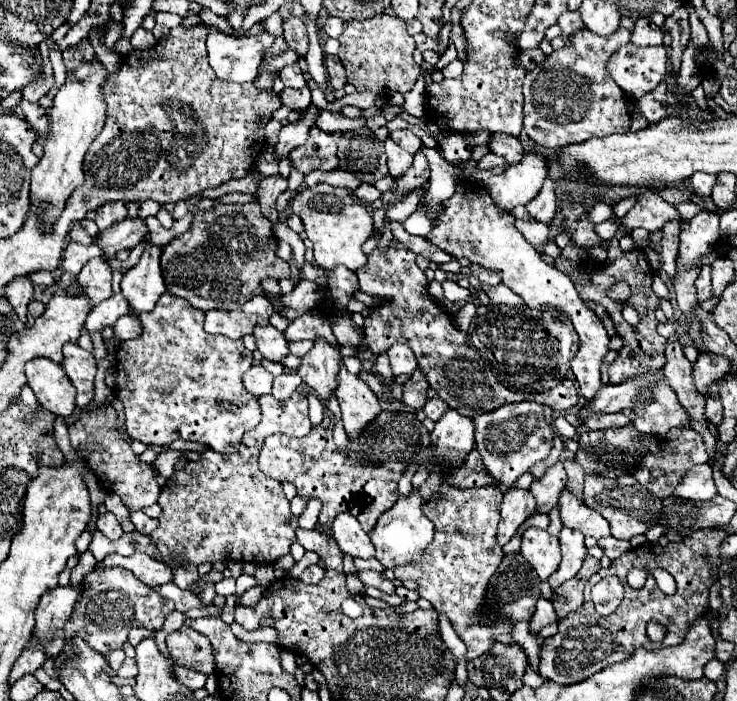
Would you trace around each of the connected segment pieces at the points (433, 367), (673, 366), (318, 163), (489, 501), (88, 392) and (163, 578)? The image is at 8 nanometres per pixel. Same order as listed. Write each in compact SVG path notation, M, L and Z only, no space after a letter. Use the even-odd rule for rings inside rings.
M391 240L387 250L375 248L369 254L369 264L357 272L359 290L375 298L375 306L371 306L371 314L365 318L365 344L375 354L385 354L395 342L407 344L419 362L419 370L425 374L429 386L437 390L437 396L445 400L451 408L461 412L463 416L475 418L481 412L489 412L499 408L501 404L515 400L537 400L539 404L547 404L551 408L569 410L577 404L575 392L527 392L519 384L505 384L505 380L497 380L493 372L483 364L477 350L467 346L467 332L459 330L447 310L443 310L437 302L431 300L427 288L427 276L415 264L415 254L409 252L401 242Z
M679 336L669 338L667 340L667 364L663 368L663 374L667 378L667 384L675 390L679 402L693 416L693 426L691 428L697 430L703 436L703 442L705 442L707 452L709 452L709 458L713 462L715 452L717 452L717 438L707 430L705 400L701 400L701 396L697 396L697 390L693 388L691 368L693 368L693 364L685 358L683 346L679 342Z
M317 126L311 128L309 140L307 144L291 150L289 154L293 166L303 172L309 174L313 170L323 170L329 172L333 168L337 168L337 144L331 132L323 132Z
M439 488L439 498L431 498L423 512L435 522L435 540L425 550L419 564L403 564L395 568L395 578L401 582L415 580L419 584L421 598L427 598L437 612L443 612L453 624L457 636L467 646L467 658L479 658L495 646L497 634L509 634L513 630L511 620L485 620L485 598L493 572L497 570L503 550L497 544L499 504L503 494L495 488Z
M65 344L63 348L63 370L67 372L69 380L73 382L73 386L77 388L77 406L79 408L87 408L93 400L93 380L95 380L95 372L97 372L97 360L93 358L91 352L83 350L77 344Z
M135 552L129 558L119 556L119 554L109 554L109 556L105 556L103 562L97 562L95 570L99 572L99 570L105 570L105 568L117 568L117 566L125 568L125 570L131 570L147 586L157 586L157 584L171 582L171 570L163 562L157 562L143 552Z

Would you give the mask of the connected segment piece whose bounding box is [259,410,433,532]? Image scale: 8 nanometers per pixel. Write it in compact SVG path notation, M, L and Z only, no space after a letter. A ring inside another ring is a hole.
M411 410L381 412L373 422L367 424L357 440L351 442L351 450L341 450L333 442L333 428L335 416L327 412L323 422L313 426L303 438L291 438L285 434L273 434L265 438L259 470L277 482L295 484L297 496L301 496L305 502L313 498L321 500L323 508L319 514L319 526L331 528L337 514L349 512L359 520L365 532L373 532L379 516L395 506L399 498L397 482L405 468L429 460L429 472L433 470L433 444L429 430Z

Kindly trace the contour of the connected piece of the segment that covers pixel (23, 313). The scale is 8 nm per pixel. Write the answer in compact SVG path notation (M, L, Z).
M17 276L15 280L11 280L5 288L3 294L9 298L9 302L13 304L17 316L25 322L27 320L27 304L33 298L33 282L29 276Z

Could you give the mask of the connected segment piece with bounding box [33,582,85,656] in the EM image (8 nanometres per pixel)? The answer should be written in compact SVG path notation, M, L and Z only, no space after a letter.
M83 582L73 586L57 586L47 590L41 596L41 602L37 606L35 612L35 620L37 620L37 628L33 632L33 638L41 638L45 644L45 654L53 656L53 652L61 652L61 636L65 622L69 620L73 606L79 602L81 594L83 594Z

